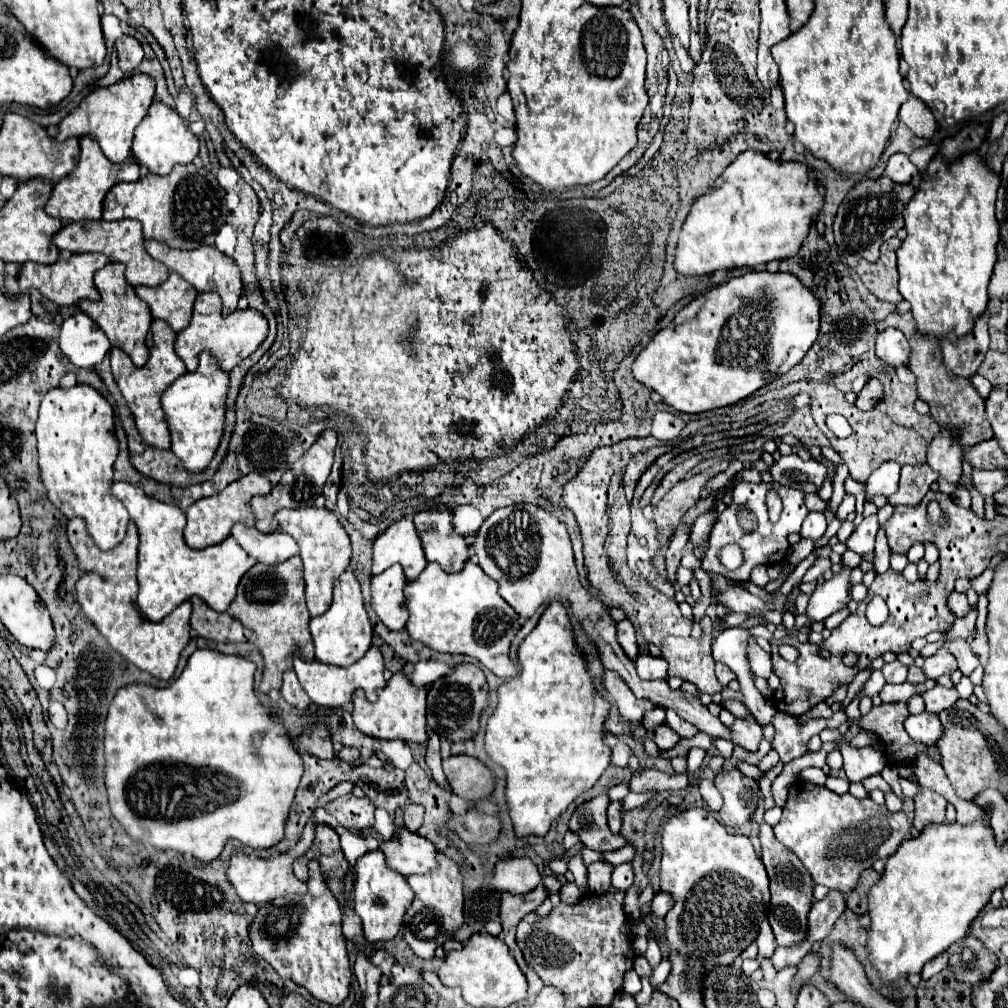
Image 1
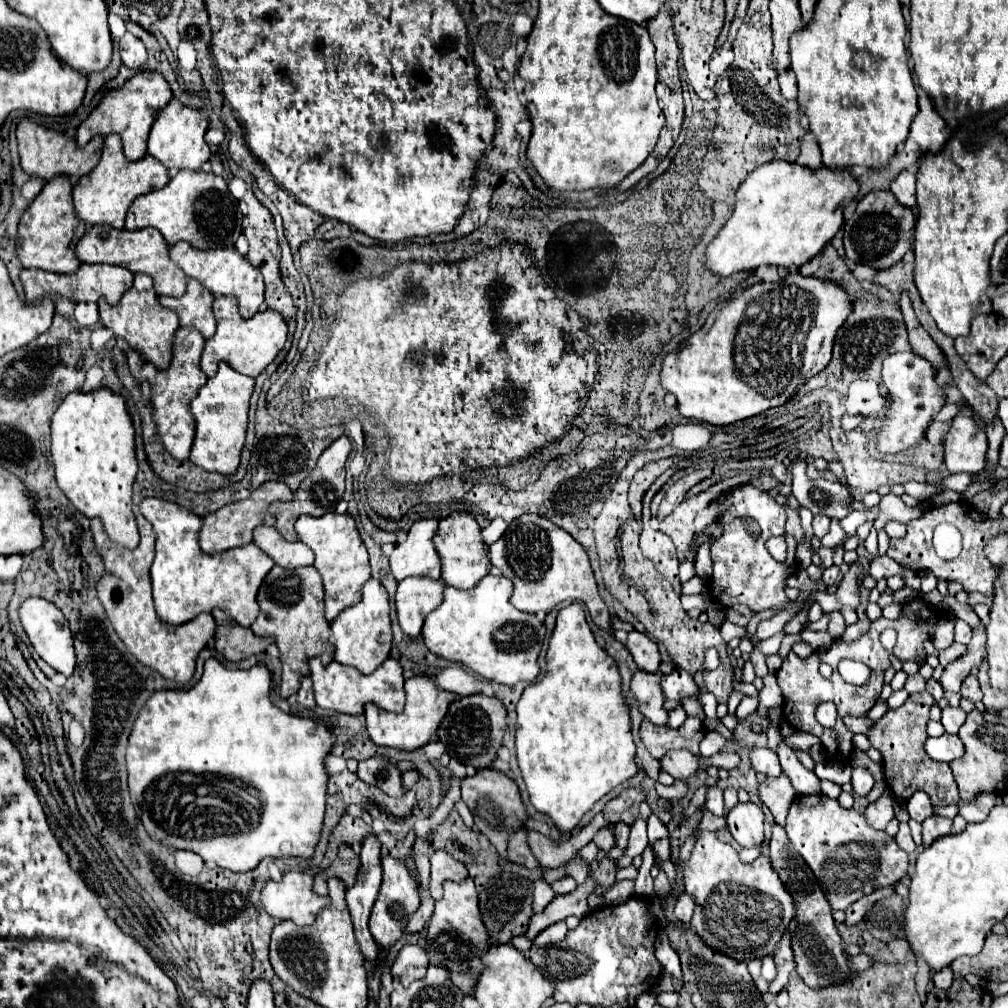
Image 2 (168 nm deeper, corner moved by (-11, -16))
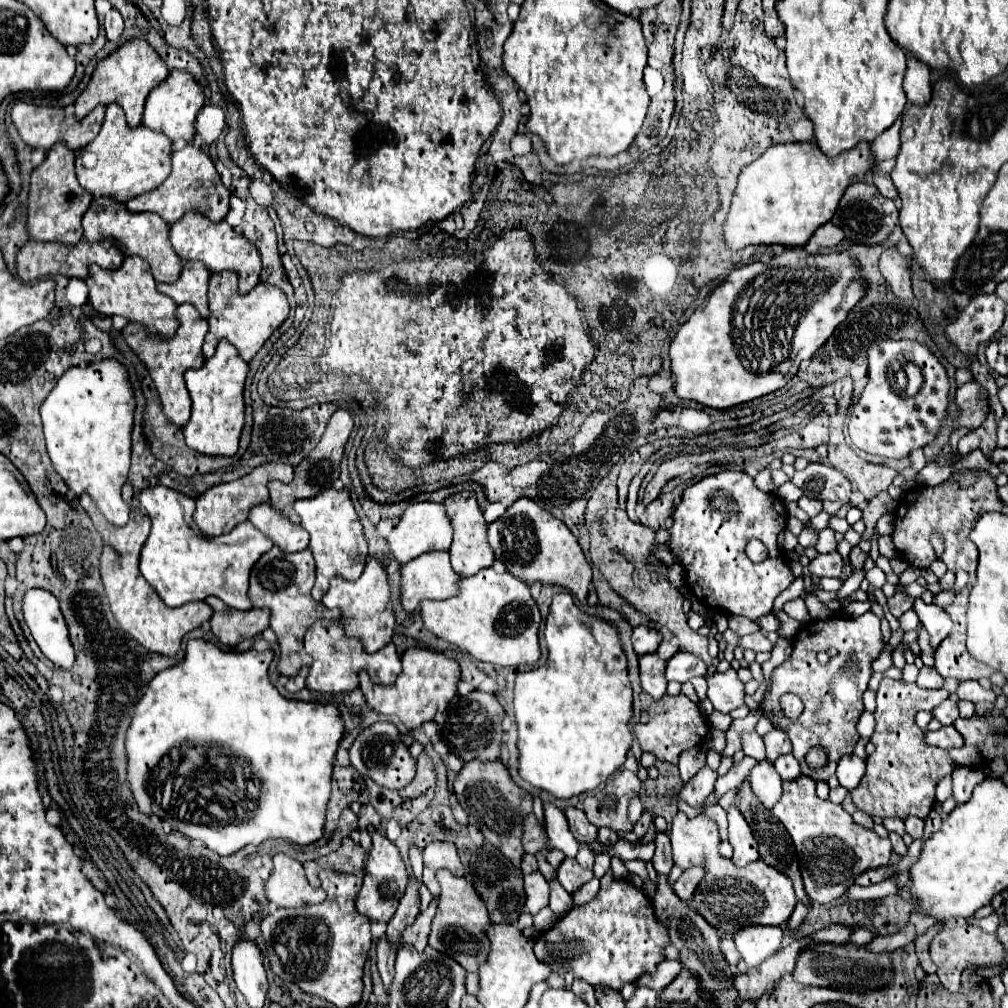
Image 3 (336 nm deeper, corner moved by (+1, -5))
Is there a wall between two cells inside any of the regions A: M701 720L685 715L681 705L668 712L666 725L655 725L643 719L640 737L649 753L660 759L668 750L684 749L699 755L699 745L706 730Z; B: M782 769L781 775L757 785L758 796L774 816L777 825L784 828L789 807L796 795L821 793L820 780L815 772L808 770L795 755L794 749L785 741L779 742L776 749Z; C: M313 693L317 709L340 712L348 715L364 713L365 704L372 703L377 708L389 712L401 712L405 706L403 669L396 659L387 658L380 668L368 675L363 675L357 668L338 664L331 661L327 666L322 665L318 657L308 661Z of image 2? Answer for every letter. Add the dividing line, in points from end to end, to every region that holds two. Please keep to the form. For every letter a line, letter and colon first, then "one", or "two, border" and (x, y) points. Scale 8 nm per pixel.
A: two, border (688, 717), (676, 728), (668, 727), (666, 724)
B: two, border (782, 773), (790, 780), (796, 794)
C: one

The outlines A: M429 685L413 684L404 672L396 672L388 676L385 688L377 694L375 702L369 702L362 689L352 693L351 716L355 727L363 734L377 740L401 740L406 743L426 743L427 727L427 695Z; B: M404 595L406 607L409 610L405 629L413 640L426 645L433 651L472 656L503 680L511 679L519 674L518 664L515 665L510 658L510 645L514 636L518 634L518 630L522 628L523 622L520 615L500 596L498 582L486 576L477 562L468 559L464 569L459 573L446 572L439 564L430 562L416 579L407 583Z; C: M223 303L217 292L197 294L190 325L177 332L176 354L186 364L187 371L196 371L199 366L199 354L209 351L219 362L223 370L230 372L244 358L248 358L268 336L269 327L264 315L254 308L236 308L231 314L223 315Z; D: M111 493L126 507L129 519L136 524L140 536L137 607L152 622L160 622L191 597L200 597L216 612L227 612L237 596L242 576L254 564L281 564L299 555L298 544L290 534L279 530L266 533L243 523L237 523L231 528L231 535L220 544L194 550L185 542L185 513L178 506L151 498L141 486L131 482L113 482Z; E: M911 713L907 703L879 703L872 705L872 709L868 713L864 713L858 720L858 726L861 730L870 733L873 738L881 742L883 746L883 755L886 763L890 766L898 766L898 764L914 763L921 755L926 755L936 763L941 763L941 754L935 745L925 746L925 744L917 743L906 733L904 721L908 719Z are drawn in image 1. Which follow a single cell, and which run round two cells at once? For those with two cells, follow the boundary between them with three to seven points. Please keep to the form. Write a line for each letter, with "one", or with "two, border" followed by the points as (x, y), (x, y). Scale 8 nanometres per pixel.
A: one
B: one
C: one
D: two, border (230, 535), (243, 549), (257, 562)
E: one

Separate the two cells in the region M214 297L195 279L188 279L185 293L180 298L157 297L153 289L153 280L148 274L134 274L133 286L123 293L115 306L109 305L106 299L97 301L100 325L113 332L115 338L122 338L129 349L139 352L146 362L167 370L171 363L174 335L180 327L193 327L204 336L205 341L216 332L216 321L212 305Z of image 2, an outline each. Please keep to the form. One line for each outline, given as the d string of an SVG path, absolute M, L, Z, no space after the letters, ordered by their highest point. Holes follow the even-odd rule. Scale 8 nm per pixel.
M134 274L133 286L123 293L123 297L115 306L109 305L106 299L97 301L100 315L100 325L113 332L115 338L122 338L129 349L139 352L146 362L158 368L167 370L171 363L174 335L179 326L176 312L168 310L159 303L153 280L148 274Z
M188 279L185 293L180 298L158 297L161 306L177 313L180 327L193 327L205 341L216 332L212 305L214 297L195 279Z

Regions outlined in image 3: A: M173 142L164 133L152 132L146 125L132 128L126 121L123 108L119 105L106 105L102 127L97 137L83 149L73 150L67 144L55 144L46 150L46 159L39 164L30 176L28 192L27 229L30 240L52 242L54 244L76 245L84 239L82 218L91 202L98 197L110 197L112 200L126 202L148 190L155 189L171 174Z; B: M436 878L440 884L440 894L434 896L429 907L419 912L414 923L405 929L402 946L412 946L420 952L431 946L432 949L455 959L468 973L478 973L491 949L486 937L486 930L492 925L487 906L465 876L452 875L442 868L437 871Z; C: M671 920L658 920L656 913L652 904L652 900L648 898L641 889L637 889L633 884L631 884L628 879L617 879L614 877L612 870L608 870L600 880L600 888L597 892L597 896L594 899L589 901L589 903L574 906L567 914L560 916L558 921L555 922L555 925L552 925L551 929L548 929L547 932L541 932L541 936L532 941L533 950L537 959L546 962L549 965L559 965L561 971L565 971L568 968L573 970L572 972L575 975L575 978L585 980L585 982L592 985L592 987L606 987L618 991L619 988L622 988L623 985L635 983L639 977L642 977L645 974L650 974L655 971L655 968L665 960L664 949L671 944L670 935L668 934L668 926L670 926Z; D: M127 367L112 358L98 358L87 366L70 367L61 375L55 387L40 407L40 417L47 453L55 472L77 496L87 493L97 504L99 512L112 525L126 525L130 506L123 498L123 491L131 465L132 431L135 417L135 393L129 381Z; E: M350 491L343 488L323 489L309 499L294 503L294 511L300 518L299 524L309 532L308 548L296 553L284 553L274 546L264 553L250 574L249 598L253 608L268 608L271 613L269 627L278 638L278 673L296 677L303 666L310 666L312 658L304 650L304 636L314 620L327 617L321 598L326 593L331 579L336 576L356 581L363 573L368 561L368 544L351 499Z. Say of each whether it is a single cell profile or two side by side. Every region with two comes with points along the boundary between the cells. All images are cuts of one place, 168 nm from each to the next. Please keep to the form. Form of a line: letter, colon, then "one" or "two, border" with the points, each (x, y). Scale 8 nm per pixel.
A: two, border (76, 150), (74, 164), (76, 178), (95, 198)
B: two, border (438, 896), (427, 938), (428, 945)
C: one
D: one
E: two, border (309, 548), (315, 566), (315, 579), (310, 594), (316, 601), (320, 602)

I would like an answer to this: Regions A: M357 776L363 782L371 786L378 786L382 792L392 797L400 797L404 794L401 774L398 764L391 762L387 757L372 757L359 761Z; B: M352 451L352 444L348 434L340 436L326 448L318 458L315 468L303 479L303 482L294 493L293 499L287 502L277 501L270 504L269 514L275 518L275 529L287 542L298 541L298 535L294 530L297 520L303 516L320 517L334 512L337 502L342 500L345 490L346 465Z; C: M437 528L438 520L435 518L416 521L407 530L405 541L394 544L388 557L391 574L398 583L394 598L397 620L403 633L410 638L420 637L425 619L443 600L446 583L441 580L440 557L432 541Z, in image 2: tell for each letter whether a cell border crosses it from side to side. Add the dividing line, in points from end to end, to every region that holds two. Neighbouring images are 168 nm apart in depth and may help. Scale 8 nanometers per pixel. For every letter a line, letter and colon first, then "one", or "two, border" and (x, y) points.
A: one
B: one
C: two, border (440, 580), (431, 579), (423, 575), (412, 575), (405, 577), (398, 583)

